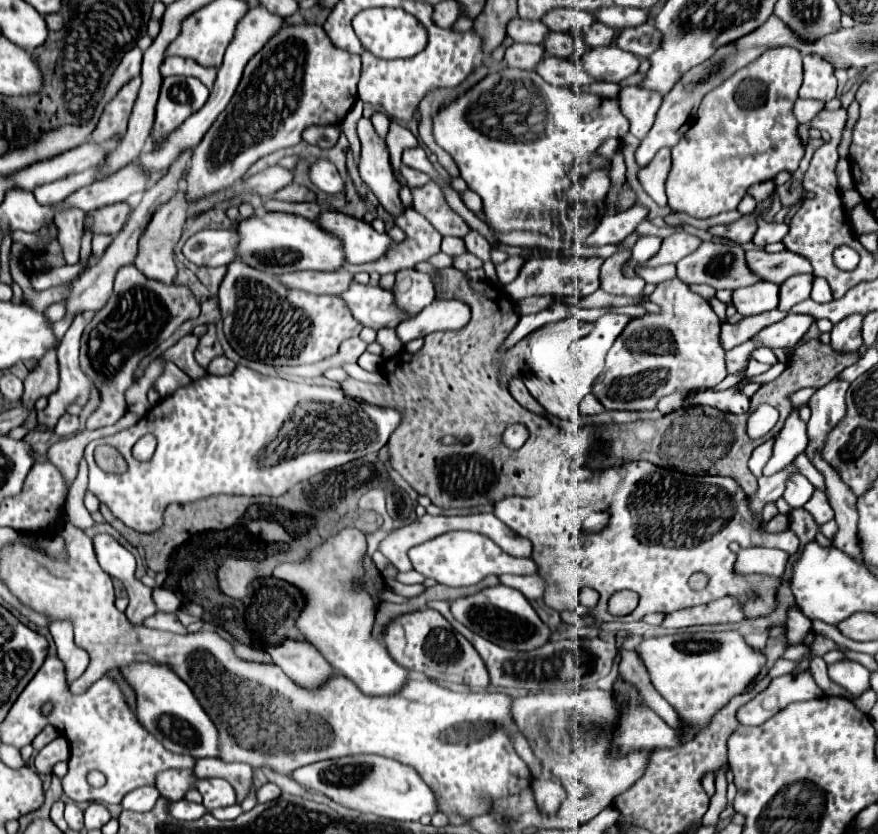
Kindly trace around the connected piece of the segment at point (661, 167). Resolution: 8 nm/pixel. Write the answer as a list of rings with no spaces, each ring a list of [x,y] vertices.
[[[661,148],[655,158],[643,166],[639,170],[639,182],[643,186],[643,190],[659,204],[659,206],[667,206],[667,198],[665,198],[665,178],[669,174],[669,166],[671,166],[671,152],[669,148]]]

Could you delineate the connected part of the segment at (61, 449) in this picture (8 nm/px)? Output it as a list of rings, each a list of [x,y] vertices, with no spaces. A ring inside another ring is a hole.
[[[127,412],[113,426],[105,426],[105,428],[99,428],[99,430],[81,430],[81,432],[73,434],[73,436],[61,438],[53,446],[49,446],[47,460],[57,464],[59,470],[65,474],[65,480],[71,484],[75,480],[75,476],[77,476],[77,468],[79,468],[79,460],[83,456],[83,450],[91,440],[113,436],[113,434],[117,434],[121,430],[127,430],[127,428],[135,426],[137,422],[139,422],[139,416],[133,414],[133,412]]]

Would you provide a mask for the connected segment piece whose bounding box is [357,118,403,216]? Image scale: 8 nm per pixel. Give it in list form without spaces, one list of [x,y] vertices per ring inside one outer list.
[[[361,118],[357,122],[357,134],[361,140],[361,160],[359,160],[361,180],[375,192],[379,204],[391,216],[401,214],[401,210],[403,210],[401,200],[399,200],[401,186],[393,176],[387,146],[375,134],[371,120],[367,120],[367,118]]]

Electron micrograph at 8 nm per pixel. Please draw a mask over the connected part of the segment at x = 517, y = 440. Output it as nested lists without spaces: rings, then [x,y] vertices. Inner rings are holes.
[[[515,424],[515,426],[509,426],[509,428],[505,430],[503,442],[505,442],[509,448],[517,450],[517,448],[521,448],[521,446],[525,444],[527,436],[529,436],[529,434],[527,434],[527,428],[521,426],[521,424]]]

